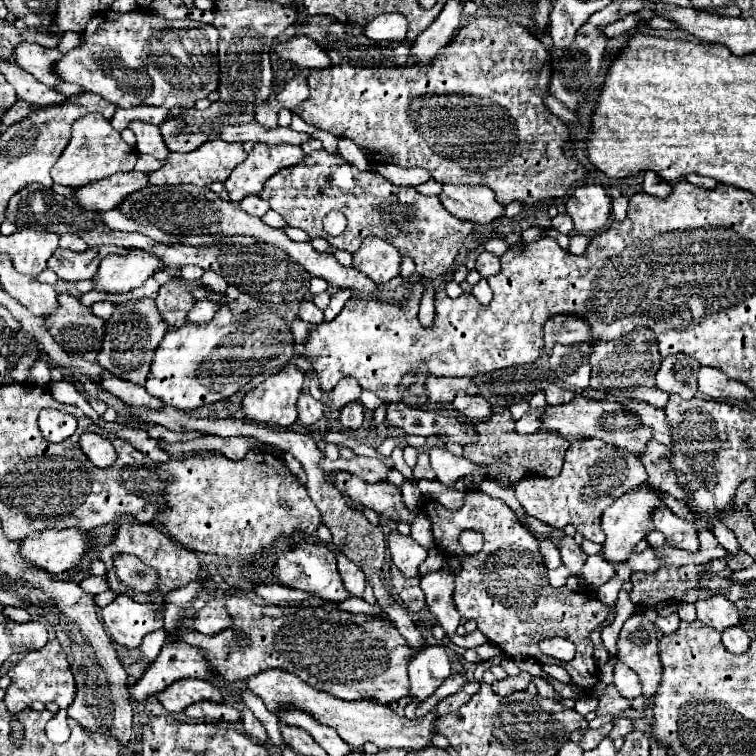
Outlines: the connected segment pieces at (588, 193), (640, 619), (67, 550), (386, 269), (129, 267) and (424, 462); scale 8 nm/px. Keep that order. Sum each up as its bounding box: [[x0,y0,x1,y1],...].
[[566,184,610,234],[618,614,662,700],[22,528,88,574],[354,238,400,284],[94,250,162,294],[412,452,436,480]]

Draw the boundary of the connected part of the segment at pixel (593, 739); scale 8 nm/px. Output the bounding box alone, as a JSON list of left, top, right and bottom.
[570,722,612,750]

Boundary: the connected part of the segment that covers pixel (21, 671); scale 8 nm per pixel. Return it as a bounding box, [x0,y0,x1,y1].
[4,640,74,712]

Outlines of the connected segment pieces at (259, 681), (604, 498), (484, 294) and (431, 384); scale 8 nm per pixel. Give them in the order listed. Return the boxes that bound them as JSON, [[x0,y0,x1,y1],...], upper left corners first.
[[246,668,438,750],[512,440,646,544],[472,278,492,304],[426,376,478,404]]

